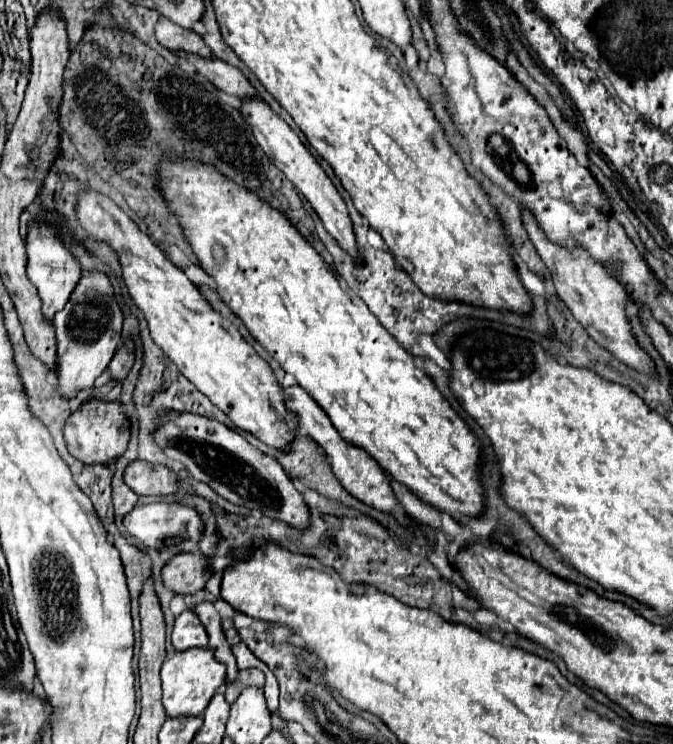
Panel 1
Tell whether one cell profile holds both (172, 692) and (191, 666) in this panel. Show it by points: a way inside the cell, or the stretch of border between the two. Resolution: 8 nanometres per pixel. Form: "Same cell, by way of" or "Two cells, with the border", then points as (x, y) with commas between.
Same cell, by way of (175, 685)

